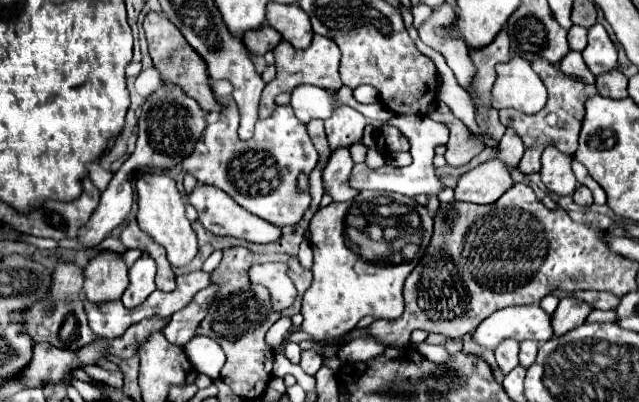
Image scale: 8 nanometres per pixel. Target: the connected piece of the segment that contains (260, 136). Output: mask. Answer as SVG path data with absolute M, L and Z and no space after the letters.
M228 99L220 111L220 117L214 123L208 123L208 127L202 135L202 143L206 145L206 153L194 151L192 155L188 155L188 159L184 159L184 163L182 163L184 169L190 175L194 175L198 179L198 183L206 183L206 185L214 185L214 187L222 189L240 207L244 207L252 215L256 215L256 217L260 217L272 225L284 227L284 225L298 223L312 201L310 191L298 189L298 177L302 173L310 175L318 163L318 151L316 151L316 147L314 147L314 143L306 131L306 125L296 119L294 109L290 105L282 105L282 107L276 107L268 119L256 121L256 131L254 131L252 139L240 141L238 139L238 121L240 121L238 107L236 107L234 99Z

